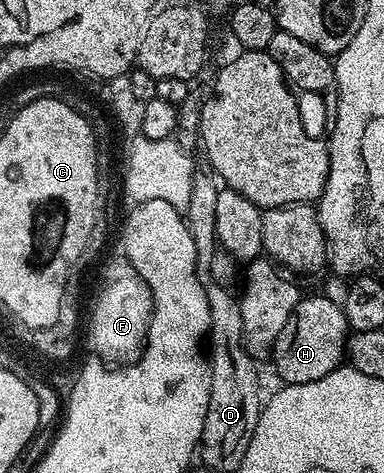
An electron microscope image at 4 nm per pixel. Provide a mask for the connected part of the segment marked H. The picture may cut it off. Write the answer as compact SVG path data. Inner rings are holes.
M303 297L298 306L287 317L284 328L272 351L274 366L287 386L308 384L328 376L328 372L339 369L348 354L348 327L346 313L341 305L330 298Z

